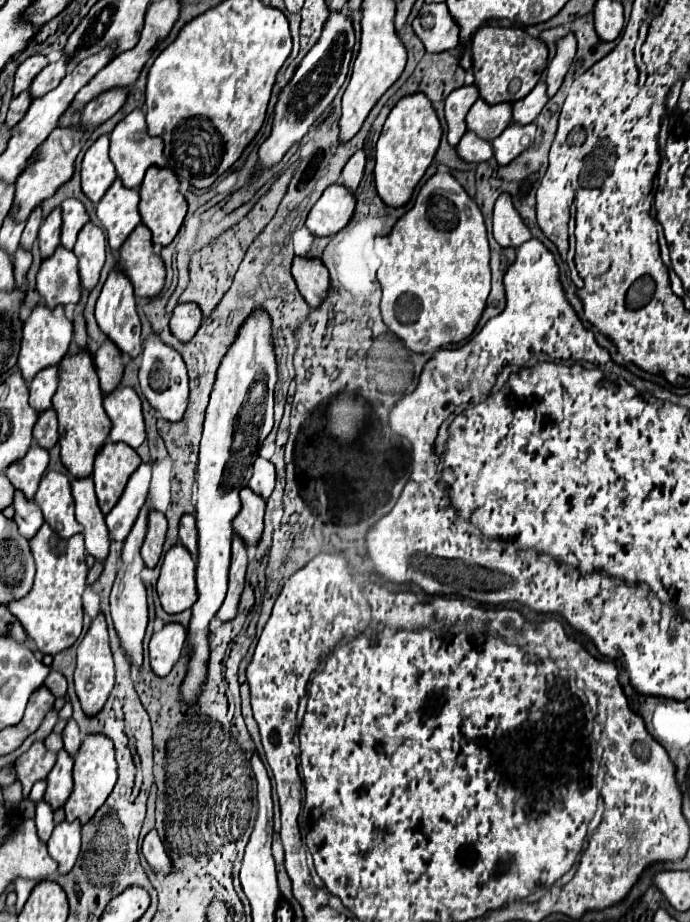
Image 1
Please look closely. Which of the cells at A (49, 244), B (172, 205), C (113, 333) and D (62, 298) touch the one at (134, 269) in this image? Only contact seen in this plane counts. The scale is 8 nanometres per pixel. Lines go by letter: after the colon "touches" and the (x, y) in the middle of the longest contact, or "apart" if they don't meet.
A: apart
B: touches (151, 233)
C: touches (129, 279)
D: apart

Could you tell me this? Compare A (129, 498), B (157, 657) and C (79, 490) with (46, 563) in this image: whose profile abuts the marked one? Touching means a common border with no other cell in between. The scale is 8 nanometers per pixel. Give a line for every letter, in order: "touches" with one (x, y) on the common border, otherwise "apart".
A: apart
B: apart
C: touches (84, 542)

